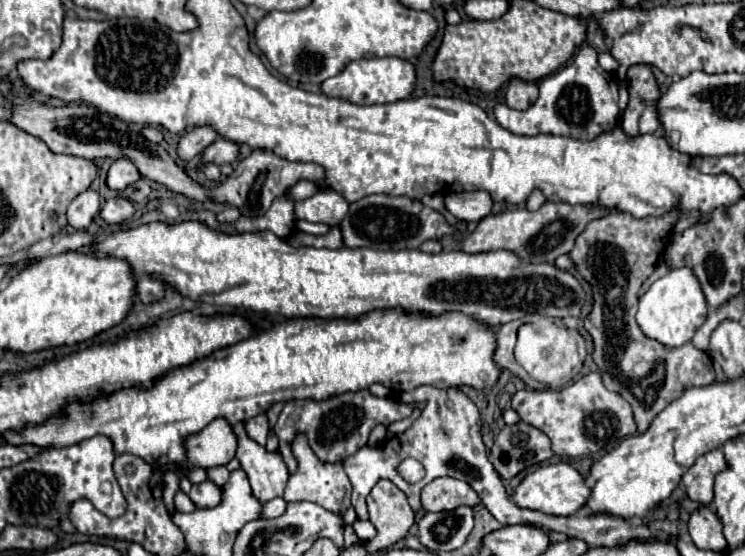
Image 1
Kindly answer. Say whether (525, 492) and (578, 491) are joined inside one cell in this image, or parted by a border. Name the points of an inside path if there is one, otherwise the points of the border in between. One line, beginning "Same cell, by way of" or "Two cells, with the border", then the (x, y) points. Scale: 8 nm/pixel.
Same cell, by way of (527, 485), (543, 477)

